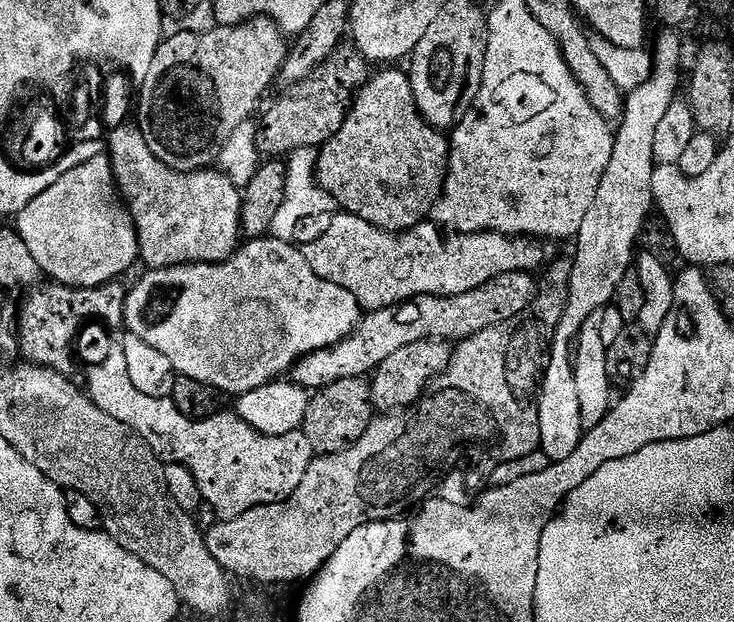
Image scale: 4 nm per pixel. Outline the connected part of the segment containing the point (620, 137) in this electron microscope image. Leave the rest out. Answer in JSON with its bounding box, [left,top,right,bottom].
[538,30,680,461]

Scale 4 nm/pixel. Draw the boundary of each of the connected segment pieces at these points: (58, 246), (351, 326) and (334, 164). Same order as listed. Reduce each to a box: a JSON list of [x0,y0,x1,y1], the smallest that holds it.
[[18,154,140,288],[123,238,362,394],[316,66,450,232]]

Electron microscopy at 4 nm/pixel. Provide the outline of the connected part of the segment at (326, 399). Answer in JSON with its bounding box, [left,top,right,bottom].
[302,377,374,453]

